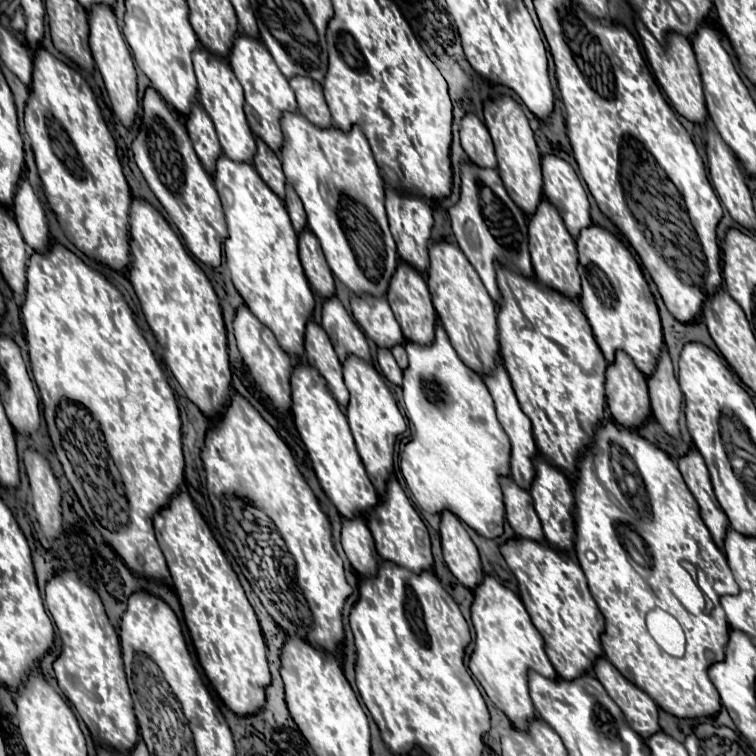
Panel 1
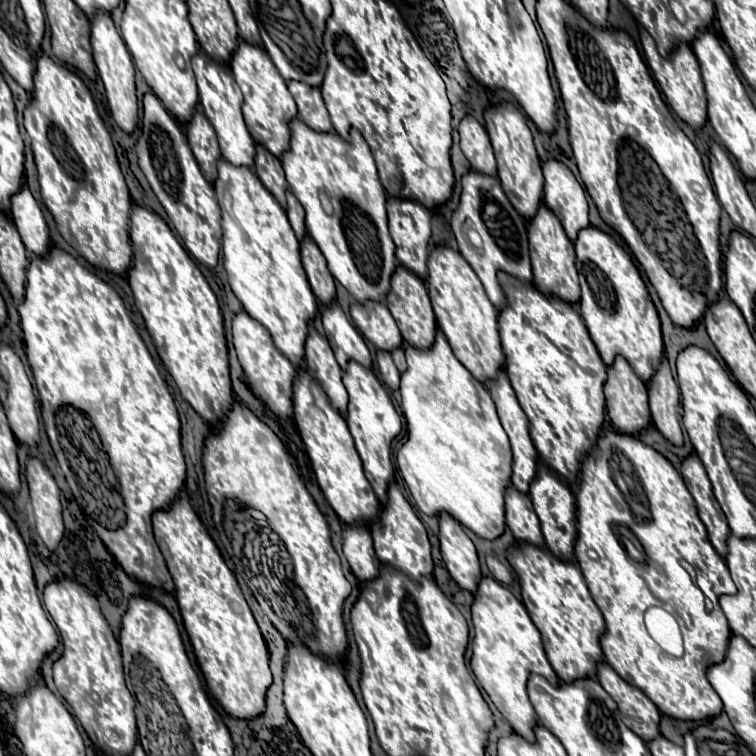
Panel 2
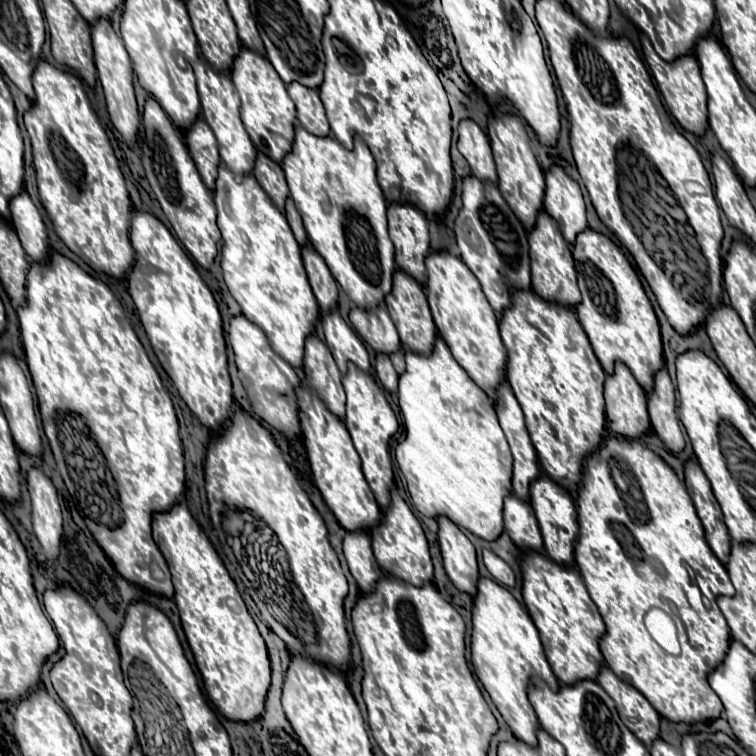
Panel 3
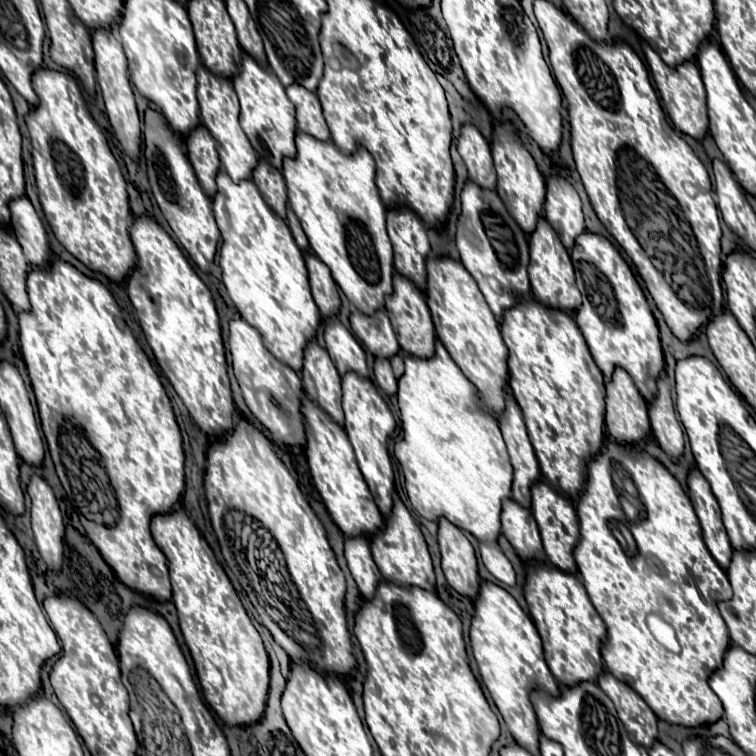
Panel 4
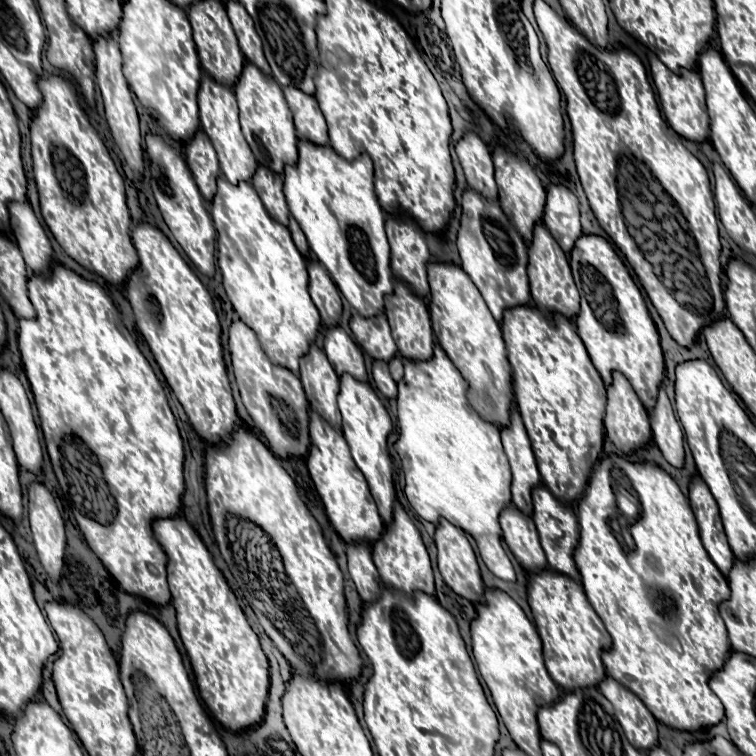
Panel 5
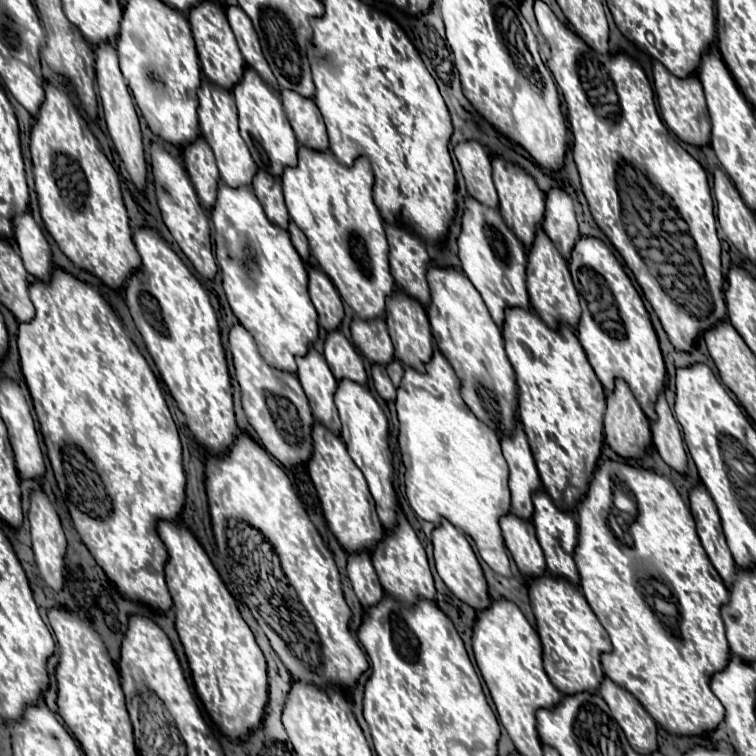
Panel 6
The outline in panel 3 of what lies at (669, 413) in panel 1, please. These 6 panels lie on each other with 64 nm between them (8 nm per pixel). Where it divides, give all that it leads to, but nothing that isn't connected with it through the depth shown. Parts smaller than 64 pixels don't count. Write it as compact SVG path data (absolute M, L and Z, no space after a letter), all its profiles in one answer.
M666 366L654 376L654 390L648 394L648 412L654 432L666 444L668 450L680 452L684 448L684 436L680 420L676 416L676 392Z

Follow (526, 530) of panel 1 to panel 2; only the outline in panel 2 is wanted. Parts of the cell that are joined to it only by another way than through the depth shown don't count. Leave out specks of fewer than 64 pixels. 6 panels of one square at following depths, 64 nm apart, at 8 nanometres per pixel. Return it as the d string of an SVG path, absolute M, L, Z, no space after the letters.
M514 486L506 488L506 524L512 530L514 538L520 542L544 546L544 536L540 532L538 516L534 514L528 494L518 492Z

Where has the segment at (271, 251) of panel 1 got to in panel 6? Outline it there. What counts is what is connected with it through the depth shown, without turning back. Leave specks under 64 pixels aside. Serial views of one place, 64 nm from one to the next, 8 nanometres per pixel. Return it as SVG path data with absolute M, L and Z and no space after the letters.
M220 182L220 184L218 184L218 200L216 200L214 208L212 208L212 222L214 222L214 230L216 230L216 236L214 236L214 240L216 240L216 260L218 260L220 270L222 270L224 292L226 292L226 298L228 298L228 302L230 302L232 312L236 314L236 318L240 320L240 324L254 336L254 340L256 340L256 344L258 344L258 350L260 350L262 358L264 358L270 366L294 374L294 372L296 372L296 360L294 360L294 358L296 358L296 356L304 356L304 354L308 352L310 344L318 338L318 314L316 314L316 308L312 306L310 296L308 296L308 272L306 272L306 268L304 268L302 258L298 256L298 252L294 250L294 246L292 246L292 242L290 242L290 234L288 234L286 230L274 226L274 224L266 218L262 206L260 206L260 202L258 202L258 198L254 196L254 192L252 192L250 186L230 188L230 186L226 186L224 182Z

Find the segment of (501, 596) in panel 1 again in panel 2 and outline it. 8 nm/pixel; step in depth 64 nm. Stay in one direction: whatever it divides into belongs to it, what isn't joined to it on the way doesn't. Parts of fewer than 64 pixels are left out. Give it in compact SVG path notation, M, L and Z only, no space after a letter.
M482 578L478 590L474 592L472 604L472 622L474 622L474 654L470 658L470 668L482 688L488 692L490 700L510 722L514 732L534 742L534 726L538 724L536 712L526 694L528 676L534 672L550 678L556 684L558 676L554 674L544 648L538 628L532 624L524 604L494 578Z

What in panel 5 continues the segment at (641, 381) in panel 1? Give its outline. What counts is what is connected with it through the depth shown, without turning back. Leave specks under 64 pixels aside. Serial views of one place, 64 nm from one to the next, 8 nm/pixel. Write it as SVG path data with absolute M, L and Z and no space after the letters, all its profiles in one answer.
M614 372L614 382L608 386L604 426L608 440L626 454L646 444L652 436L648 412L638 400L632 384L620 372Z

